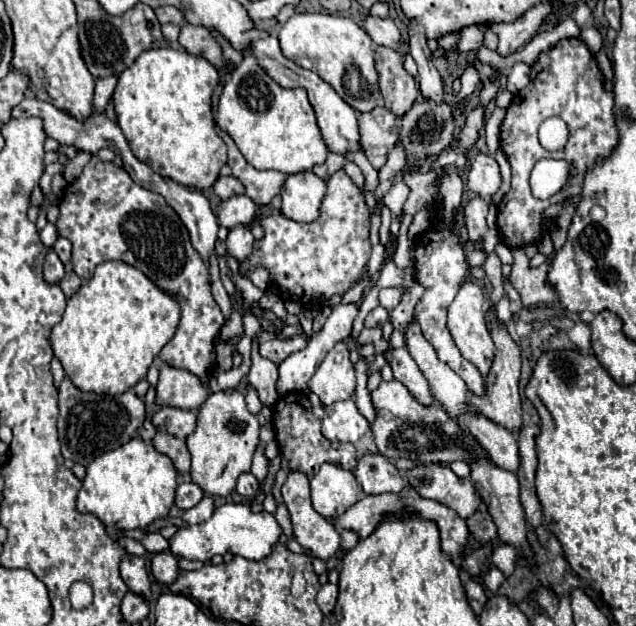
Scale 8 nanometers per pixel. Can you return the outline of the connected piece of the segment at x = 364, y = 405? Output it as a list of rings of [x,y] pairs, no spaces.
[[[363,357],[355,363],[355,371],[357,371],[355,403],[357,403],[357,409],[363,413],[363,417],[367,417],[367,421],[371,423],[375,419],[375,409],[371,409],[371,395],[367,391],[367,363]]]

